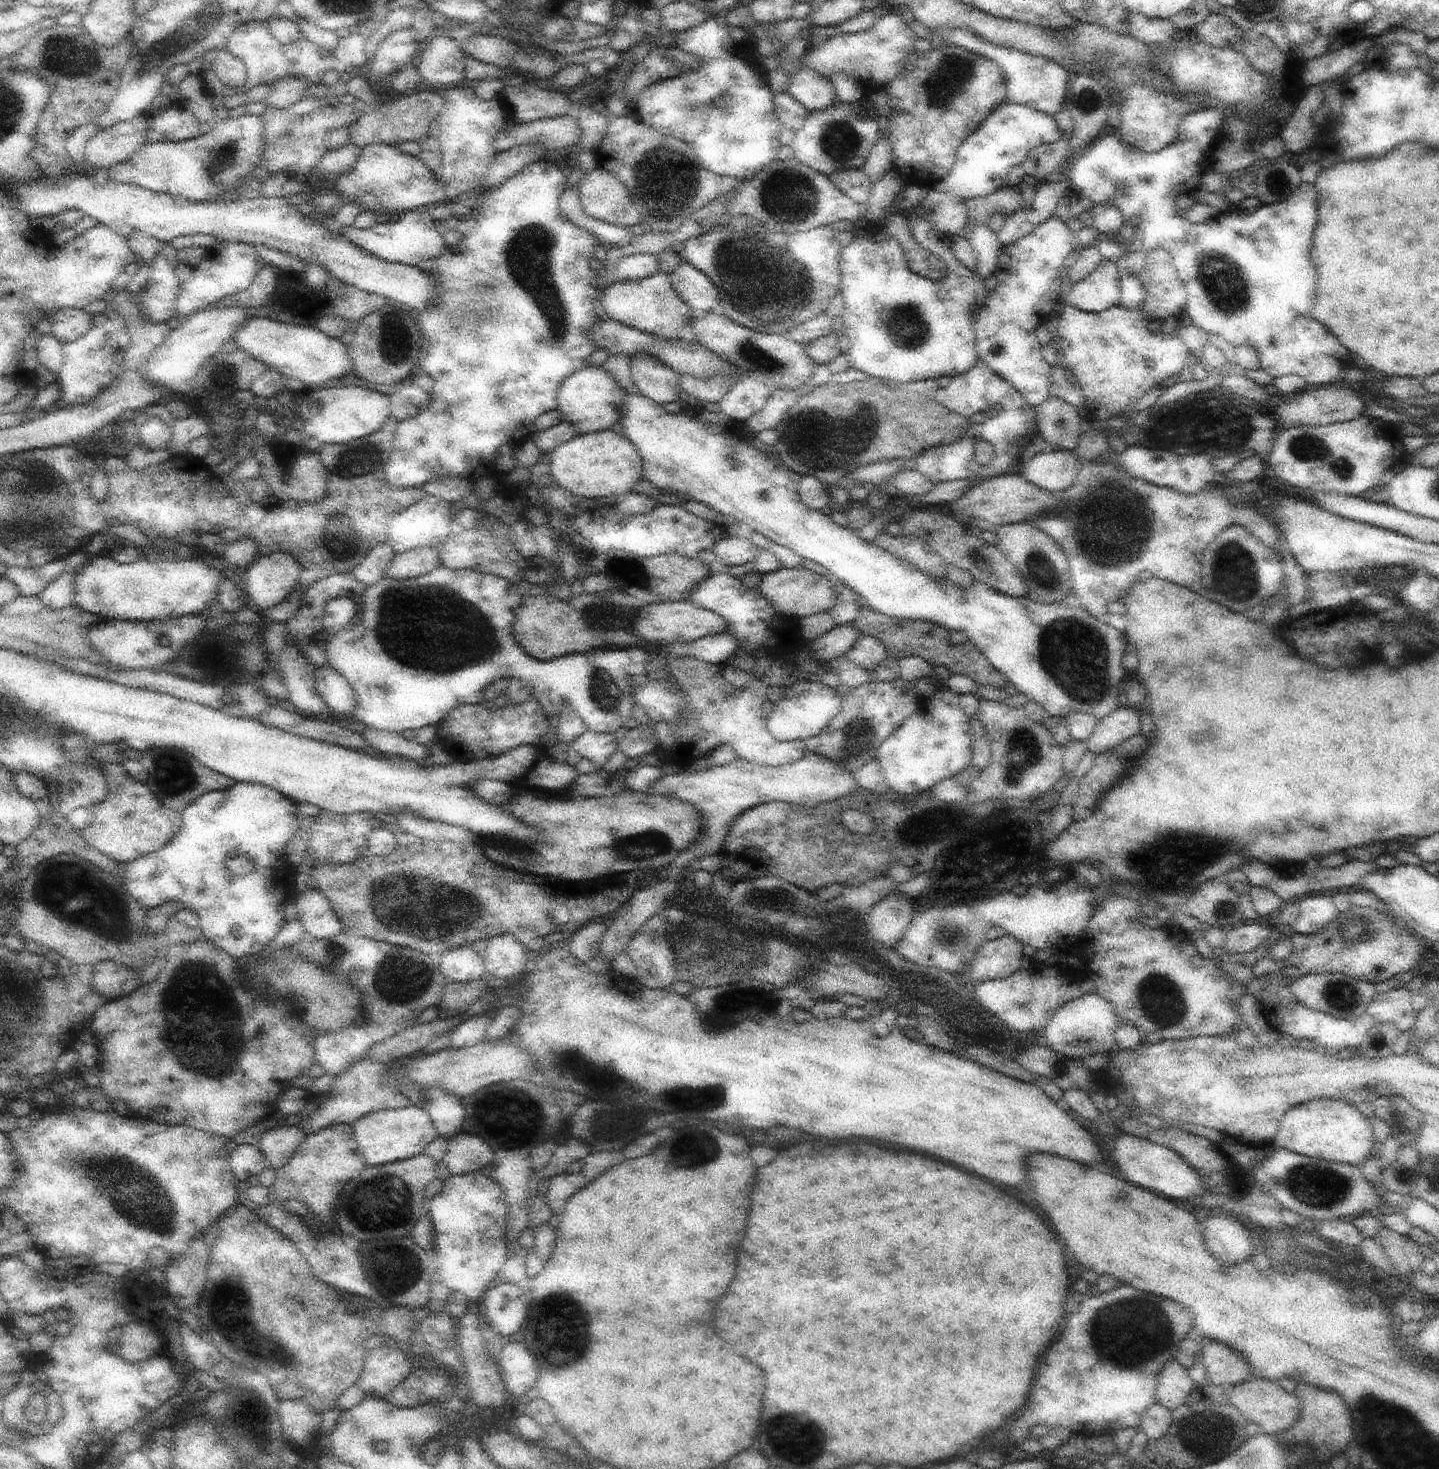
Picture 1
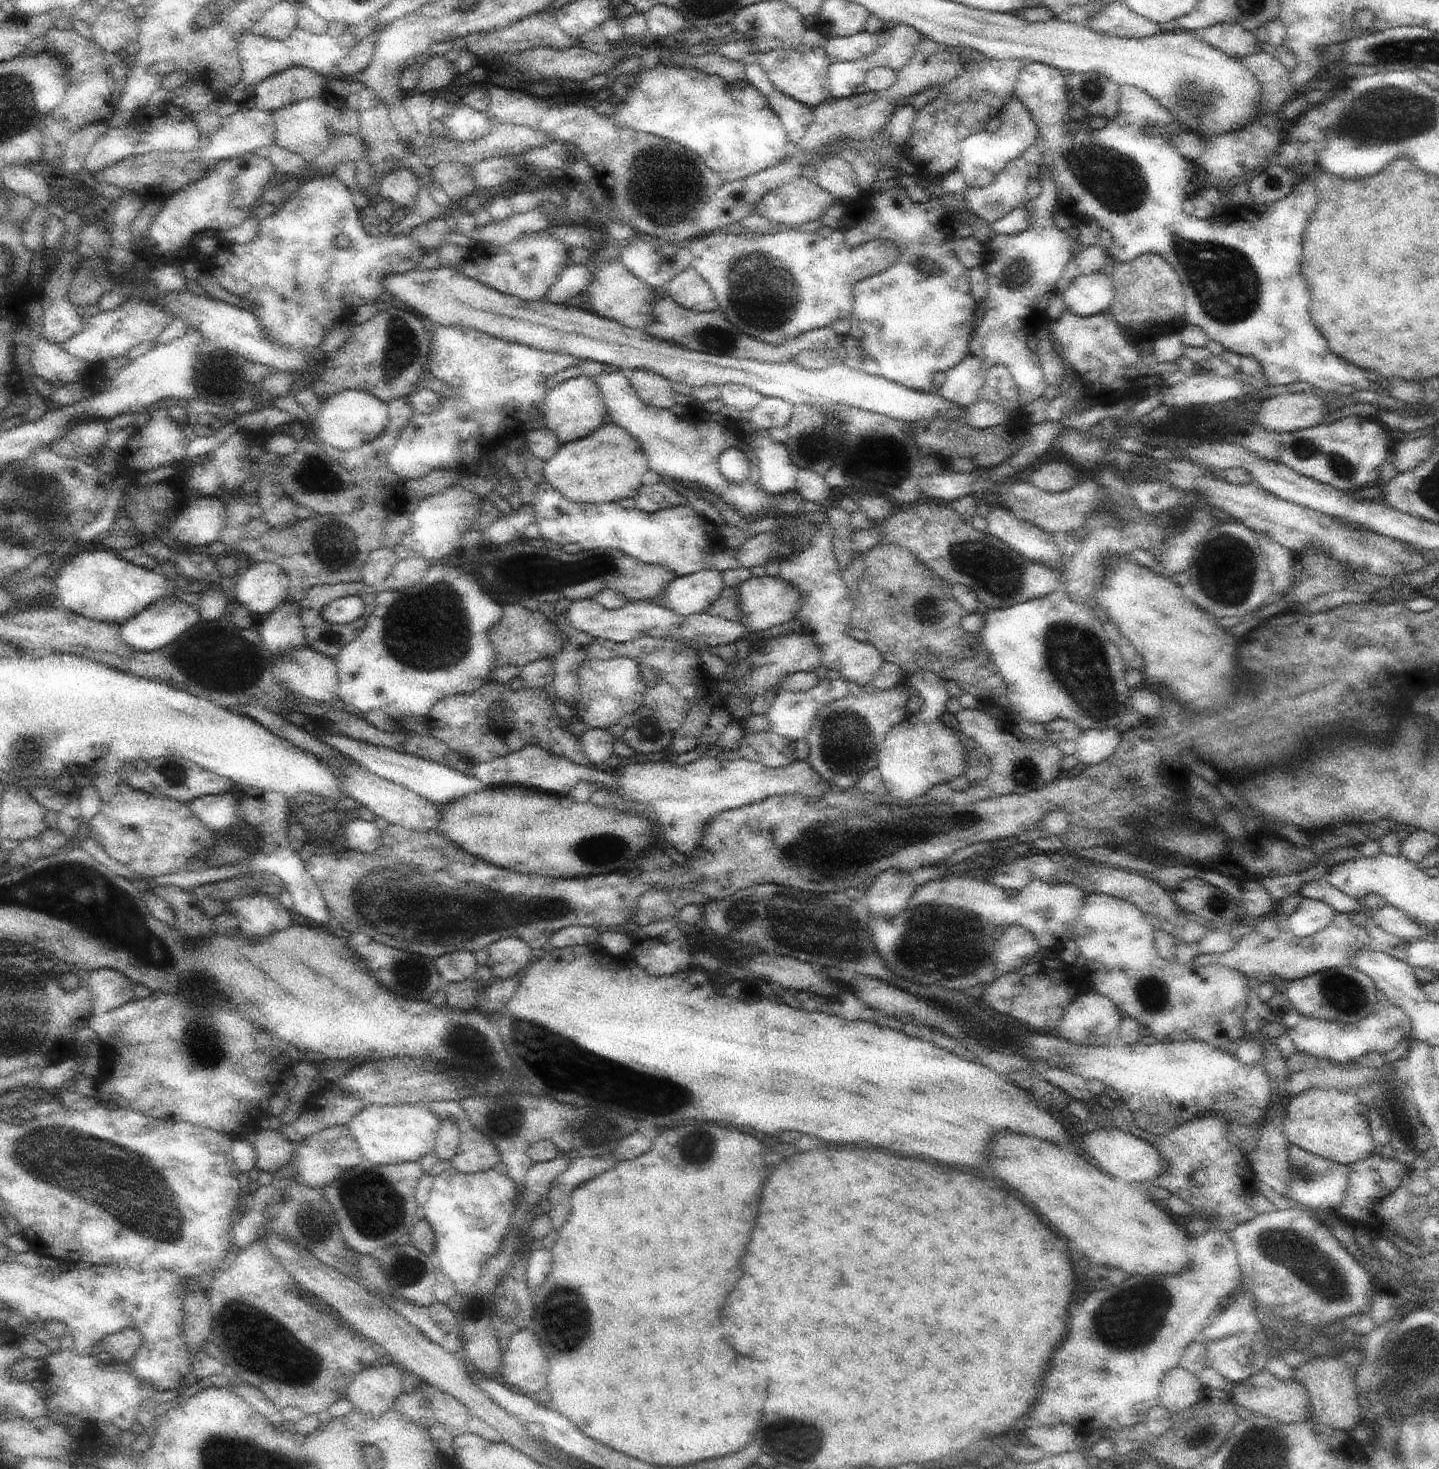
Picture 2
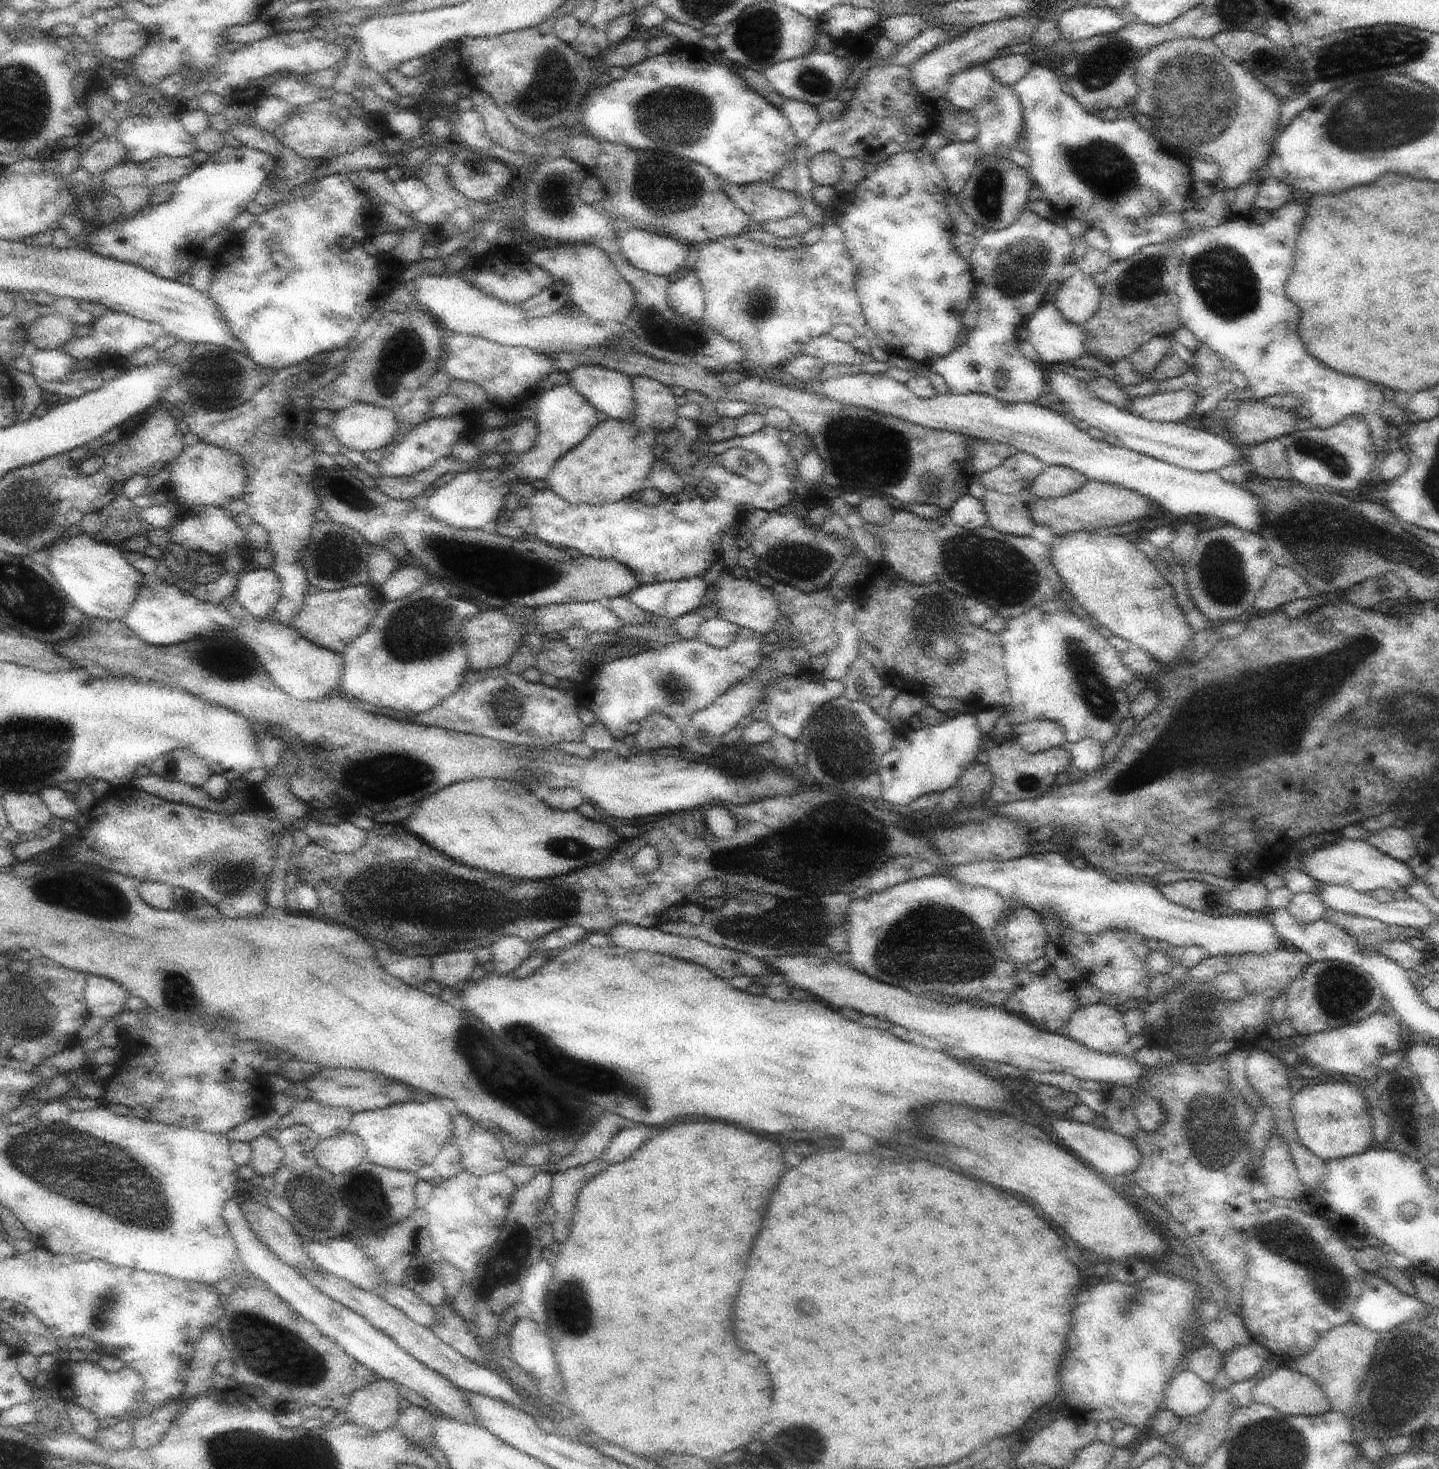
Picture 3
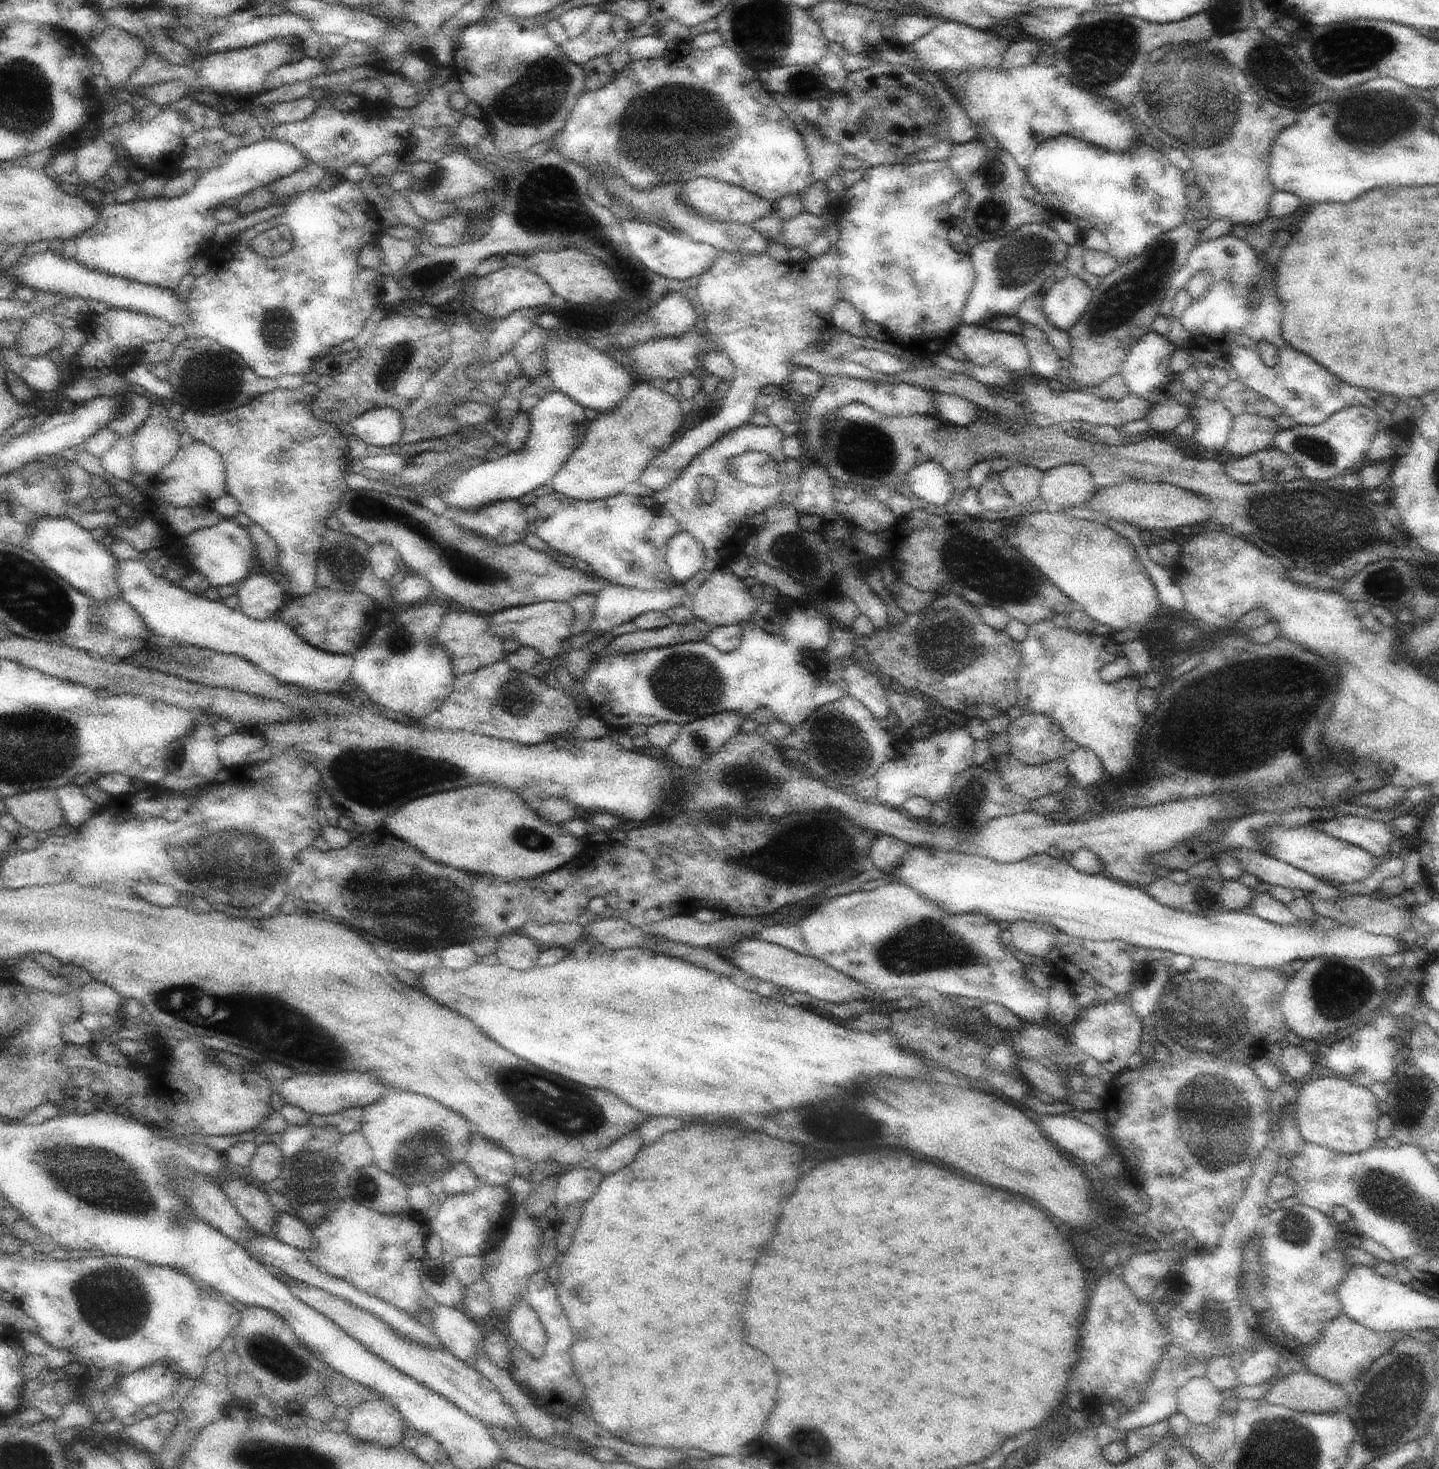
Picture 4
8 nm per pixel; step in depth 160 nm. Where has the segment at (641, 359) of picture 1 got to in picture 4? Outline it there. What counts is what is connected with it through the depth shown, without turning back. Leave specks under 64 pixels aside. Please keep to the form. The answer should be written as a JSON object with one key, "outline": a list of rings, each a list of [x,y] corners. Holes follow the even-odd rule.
{"outline":[[[646,381],[636,382],[616,410],[599,413],[598,417],[591,421],[584,440],[554,476],[550,486],[566,497],[585,501],[602,500],[632,490],[650,463],[659,454],[668,450],[679,436],[686,416],[680,409],[680,403],[674,396],[664,391],[661,385]]]}

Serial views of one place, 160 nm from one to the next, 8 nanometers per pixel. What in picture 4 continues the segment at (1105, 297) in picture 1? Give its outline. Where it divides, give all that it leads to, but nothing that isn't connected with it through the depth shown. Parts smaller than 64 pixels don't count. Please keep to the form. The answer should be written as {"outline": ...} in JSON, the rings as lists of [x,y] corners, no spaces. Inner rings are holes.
{"outline":[[[1069,274],[1045,294],[1043,309],[1056,328],[1068,332],[1083,316],[1092,295],[1093,289],[1084,280]]]}

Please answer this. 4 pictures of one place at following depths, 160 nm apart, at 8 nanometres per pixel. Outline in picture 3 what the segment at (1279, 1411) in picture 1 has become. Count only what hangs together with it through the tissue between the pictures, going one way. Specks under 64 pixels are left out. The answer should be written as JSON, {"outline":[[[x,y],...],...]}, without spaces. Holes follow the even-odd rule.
{"outline":[[[1280,1366],[1272,1374],[1264,1376],[1252,1389],[1252,1394],[1255,1402],[1273,1406],[1287,1415],[1321,1415],[1333,1408],[1325,1390],[1312,1377],[1292,1366]]]}

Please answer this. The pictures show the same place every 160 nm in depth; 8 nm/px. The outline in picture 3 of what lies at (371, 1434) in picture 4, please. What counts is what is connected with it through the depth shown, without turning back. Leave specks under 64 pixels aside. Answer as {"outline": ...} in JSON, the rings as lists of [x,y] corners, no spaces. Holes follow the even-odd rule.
{"outline":[[[377,1376],[372,1383],[352,1394],[345,1410],[347,1420],[375,1431],[394,1428],[401,1415],[401,1399],[393,1381]]]}

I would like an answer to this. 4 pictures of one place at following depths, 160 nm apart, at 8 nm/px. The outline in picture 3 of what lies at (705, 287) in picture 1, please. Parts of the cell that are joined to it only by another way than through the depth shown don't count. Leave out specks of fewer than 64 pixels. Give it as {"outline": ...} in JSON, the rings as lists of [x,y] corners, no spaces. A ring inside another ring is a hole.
{"outline":[[[691,267],[688,269],[687,276],[678,278],[671,283],[667,297],[668,304],[678,316],[692,322],[703,320],[706,304],[705,294]]]}

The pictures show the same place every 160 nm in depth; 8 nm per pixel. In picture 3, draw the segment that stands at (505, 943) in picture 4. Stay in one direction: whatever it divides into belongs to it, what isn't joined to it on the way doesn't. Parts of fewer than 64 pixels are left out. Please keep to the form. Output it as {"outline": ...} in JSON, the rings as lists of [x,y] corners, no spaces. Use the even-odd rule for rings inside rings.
{"outline":[[[516,935],[502,937],[490,948],[495,971],[501,975],[510,975],[511,972],[520,968],[534,952],[531,943]]]}

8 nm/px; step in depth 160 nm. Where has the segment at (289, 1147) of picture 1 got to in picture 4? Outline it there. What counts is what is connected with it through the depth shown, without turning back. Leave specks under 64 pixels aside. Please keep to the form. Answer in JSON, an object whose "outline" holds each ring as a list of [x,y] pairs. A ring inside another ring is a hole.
{"outline":[[[264,1143],[257,1147],[247,1168],[248,1176],[260,1185],[269,1185],[281,1176],[283,1169],[283,1152],[278,1144]]]}

